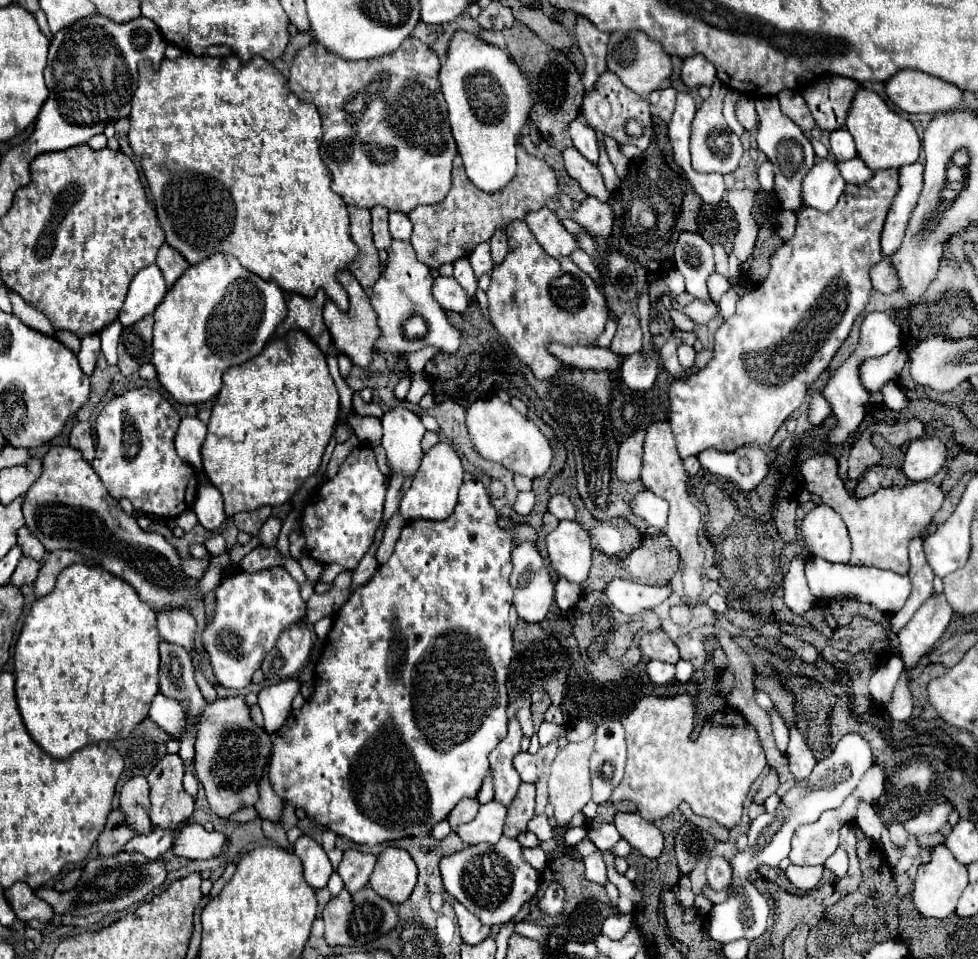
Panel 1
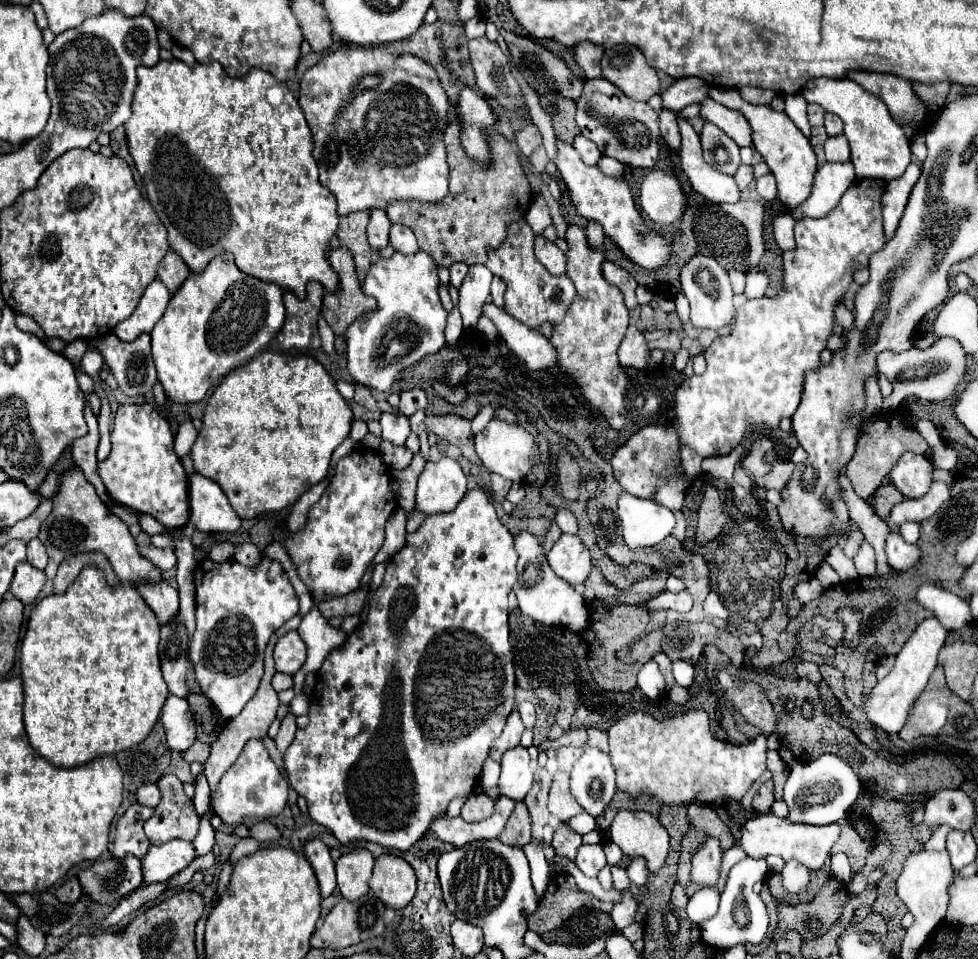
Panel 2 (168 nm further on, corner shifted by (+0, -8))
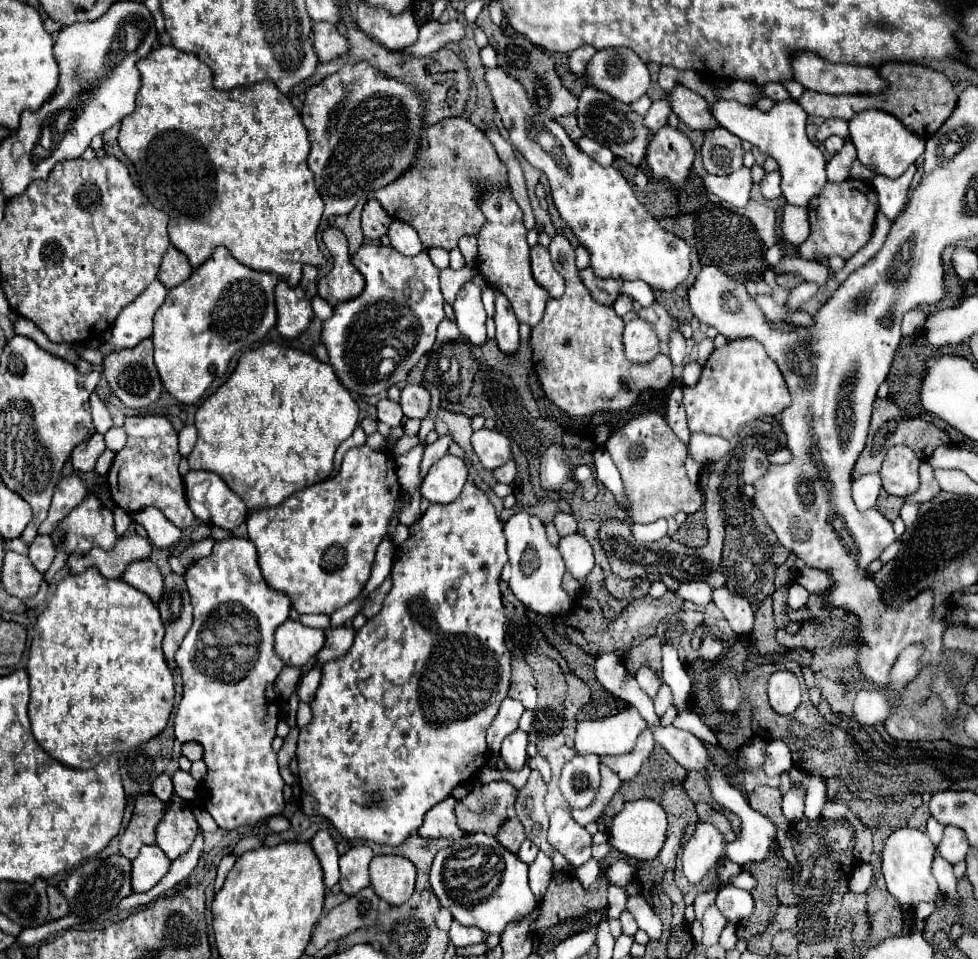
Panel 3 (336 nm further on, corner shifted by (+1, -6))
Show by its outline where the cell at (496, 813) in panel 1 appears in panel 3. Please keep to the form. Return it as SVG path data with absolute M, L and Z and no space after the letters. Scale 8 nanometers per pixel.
M447 797L439 805L431 807L431 811L427 811L427 815L423 817L423 827L419 827L417 835L429 837L429 839L437 839L437 837L459 839L459 837L463 837L465 833L455 823L455 813L453 813L455 803L457 801L453 797Z

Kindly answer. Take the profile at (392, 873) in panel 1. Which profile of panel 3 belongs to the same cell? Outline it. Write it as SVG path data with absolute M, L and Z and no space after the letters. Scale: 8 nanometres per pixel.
M377 855L369 865L371 887L389 905L403 905L415 889L415 865L397 855Z

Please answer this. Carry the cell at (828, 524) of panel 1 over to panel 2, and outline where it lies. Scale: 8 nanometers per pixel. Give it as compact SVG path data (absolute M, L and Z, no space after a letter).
M864 541L860 545L860 549L856 551L856 557L854 557L854 565L856 565L856 571L862 575L862 577L872 577L874 575L874 567L876 567L876 559L874 559L874 549L868 541Z

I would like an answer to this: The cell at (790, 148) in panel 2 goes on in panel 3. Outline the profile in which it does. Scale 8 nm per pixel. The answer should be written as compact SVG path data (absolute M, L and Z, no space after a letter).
M785 99L773 105L771 111L763 113L753 105L743 105L737 101L717 101L713 105L713 117L719 127L727 129L729 133L737 135L743 141L749 141L751 145L759 147L763 153L779 161L781 171L781 191L787 203L807 207L807 203L819 195L819 189L823 189L827 181L825 173L825 155L823 151L813 145L805 133L805 119L807 113L799 107L797 101Z

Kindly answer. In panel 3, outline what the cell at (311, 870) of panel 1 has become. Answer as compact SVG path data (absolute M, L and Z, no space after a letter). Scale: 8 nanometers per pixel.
M317 831L311 845L313 845L313 849L315 849L315 853L321 861L321 867L323 867L323 873L325 873L325 885L327 885L327 889L331 889L339 881L337 843L331 837L329 831Z

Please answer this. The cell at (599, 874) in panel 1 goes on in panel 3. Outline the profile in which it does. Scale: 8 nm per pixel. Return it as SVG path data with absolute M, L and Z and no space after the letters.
M557 809L551 813L547 841L573 867L591 859L591 835L571 817L571 809Z

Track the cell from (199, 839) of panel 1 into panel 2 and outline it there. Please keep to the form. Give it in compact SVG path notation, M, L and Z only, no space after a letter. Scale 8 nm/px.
M176 839L158 847L150 847L142 861L144 881L146 883L166 881L174 873L182 871L194 859L196 859L196 849L192 841Z

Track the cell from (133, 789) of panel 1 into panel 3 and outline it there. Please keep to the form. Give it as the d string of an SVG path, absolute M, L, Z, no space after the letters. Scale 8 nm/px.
M159 775L157 779L155 779L155 783L153 783L153 795L157 795L159 799L163 799L163 801L169 801L171 799L171 795L173 795L173 783L171 783L171 777L169 775Z

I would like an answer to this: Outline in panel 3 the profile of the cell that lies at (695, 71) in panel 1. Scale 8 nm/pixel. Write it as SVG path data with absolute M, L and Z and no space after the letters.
M667 99L655 101L655 103L651 105L651 109L647 111L647 115L643 117L643 125L645 125L651 133L655 133L659 127L667 125L667 115L669 115L669 111L671 111L671 105L669 105Z

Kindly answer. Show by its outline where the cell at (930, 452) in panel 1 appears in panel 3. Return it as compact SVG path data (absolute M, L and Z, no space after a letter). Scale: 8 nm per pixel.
M905 445L891 447L881 467L883 489L903 499L913 495L919 489L919 465L921 461L909 447Z

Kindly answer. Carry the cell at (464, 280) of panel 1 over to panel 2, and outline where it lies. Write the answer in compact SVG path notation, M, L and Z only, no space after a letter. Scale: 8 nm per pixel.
M454 263L454 265L450 267L450 285L454 285L456 289L460 289L466 273L468 273L468 265L464 265L464 263Z

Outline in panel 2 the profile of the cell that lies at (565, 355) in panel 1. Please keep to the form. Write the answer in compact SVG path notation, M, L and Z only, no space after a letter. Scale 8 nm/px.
M486 303L482 309L482 315L492 319L492 323L498 327L500 337L506 341L508 349L522 359L528 369L540 371L540 369L550 369L558 367L558 357L552 347L552 343L534 329L528 329L514 317L510 317L504 309Z

